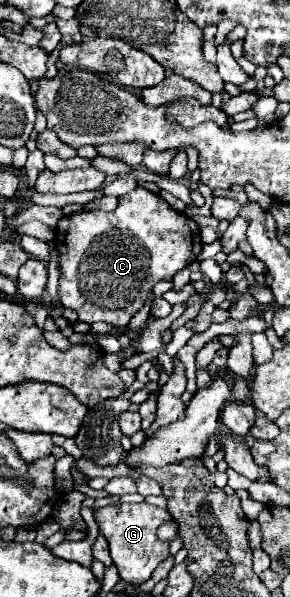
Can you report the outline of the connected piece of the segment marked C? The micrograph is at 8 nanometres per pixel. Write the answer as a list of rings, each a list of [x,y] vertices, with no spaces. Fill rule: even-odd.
[[[140,186],[130,194],[122,196],[114,212],[84,210],[62,216],[62,220],[56,224],[54,236],[54,244],[60,256],[58,296],[62,306],[76,310],[80,322],[106,322],[116,328],[126,328],[132,316],[146,304],[156,282],[170,280],[176,272],[180,272],[198,258],[202,250],[198,234],[200,228],[192,218],[176,212],[162,196]]]

